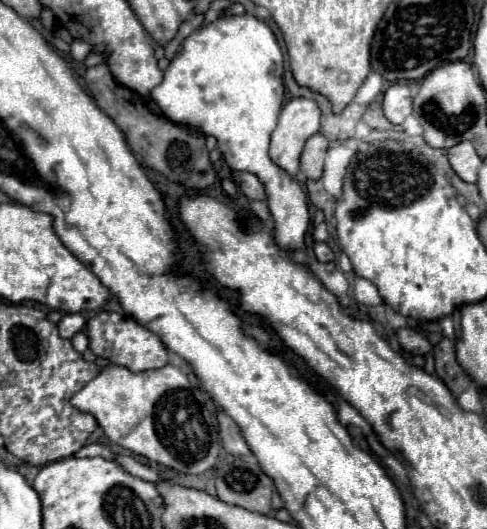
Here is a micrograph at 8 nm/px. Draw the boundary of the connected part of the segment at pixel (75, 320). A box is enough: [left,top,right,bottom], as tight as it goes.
[58,314,86,338]

